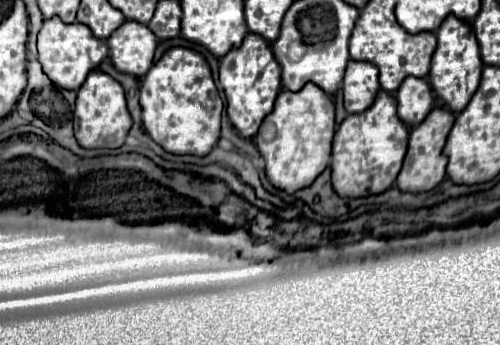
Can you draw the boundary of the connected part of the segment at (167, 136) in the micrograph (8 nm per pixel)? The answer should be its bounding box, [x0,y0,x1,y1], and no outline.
[141,48,223,156]

